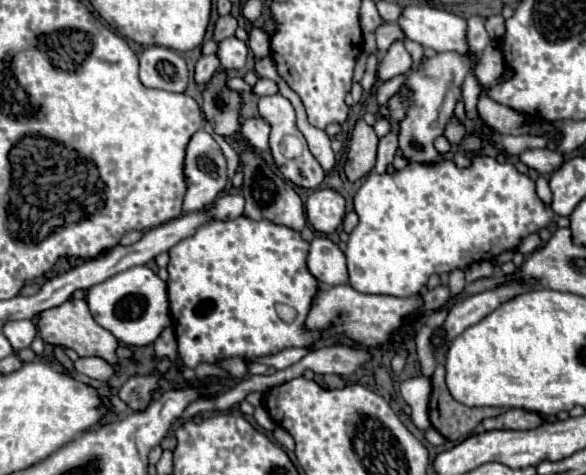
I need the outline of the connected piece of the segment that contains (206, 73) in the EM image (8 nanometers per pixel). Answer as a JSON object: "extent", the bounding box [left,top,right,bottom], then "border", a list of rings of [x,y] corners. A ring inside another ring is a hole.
{"extent":[194,55,220,85],"border":[[[208,55],[208,57],[200,57],[196,63],[196,71],[194,71],[194,83],[196,85],[204,85],[220,67],[220,61],[216,55]]]}

